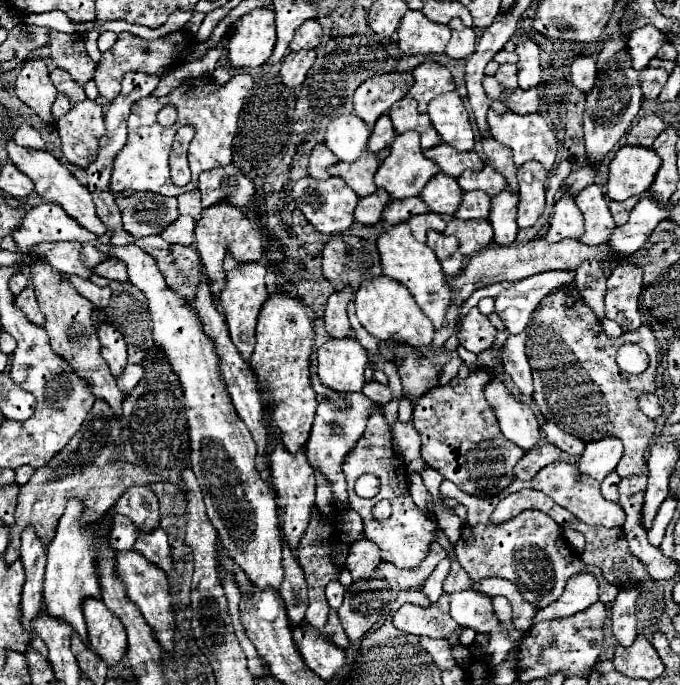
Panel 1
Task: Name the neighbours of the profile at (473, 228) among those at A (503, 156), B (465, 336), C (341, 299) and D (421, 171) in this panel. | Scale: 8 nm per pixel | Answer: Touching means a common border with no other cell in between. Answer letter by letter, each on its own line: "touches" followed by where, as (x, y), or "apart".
A: apart
B: apart
C: apart
D: apart

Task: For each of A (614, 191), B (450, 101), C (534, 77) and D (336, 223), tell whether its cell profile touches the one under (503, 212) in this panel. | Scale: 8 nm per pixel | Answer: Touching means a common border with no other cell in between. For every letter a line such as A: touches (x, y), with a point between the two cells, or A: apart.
A: apart
B: apart
C: apart
D: apart

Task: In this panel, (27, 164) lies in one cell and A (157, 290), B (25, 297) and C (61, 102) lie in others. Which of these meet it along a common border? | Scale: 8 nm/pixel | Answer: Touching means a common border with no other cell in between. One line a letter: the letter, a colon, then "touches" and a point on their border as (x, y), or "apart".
A: touches (71, 217)
B: apart
C: apart

